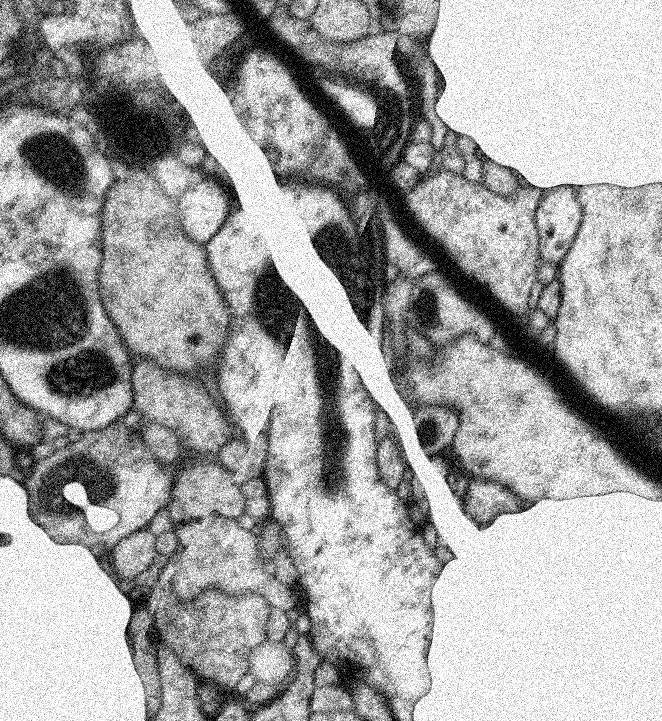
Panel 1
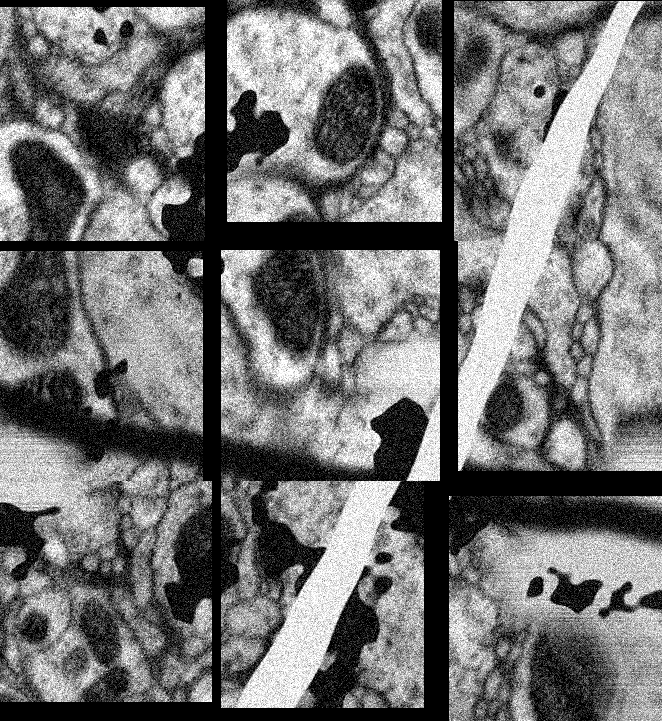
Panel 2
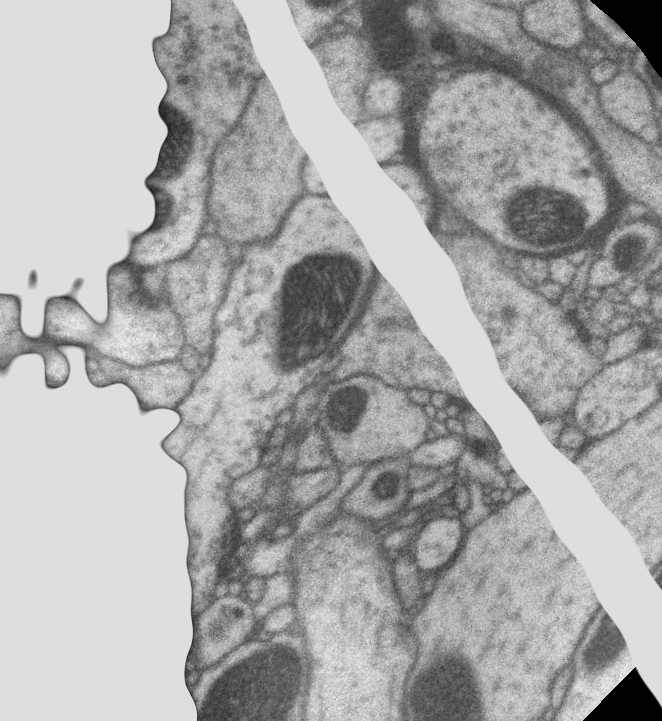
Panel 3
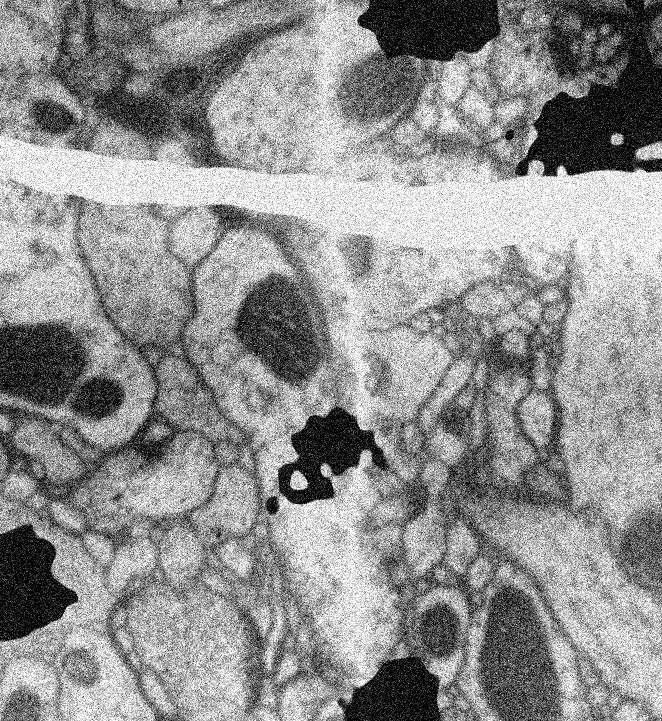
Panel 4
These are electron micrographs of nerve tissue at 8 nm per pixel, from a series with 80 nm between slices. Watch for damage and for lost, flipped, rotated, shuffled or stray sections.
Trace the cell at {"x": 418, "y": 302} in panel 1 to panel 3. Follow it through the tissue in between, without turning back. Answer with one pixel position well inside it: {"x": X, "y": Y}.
{"x": 369, "y": 420}

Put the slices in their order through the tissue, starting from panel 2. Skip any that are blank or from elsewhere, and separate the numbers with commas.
2, 1, 3, 4

